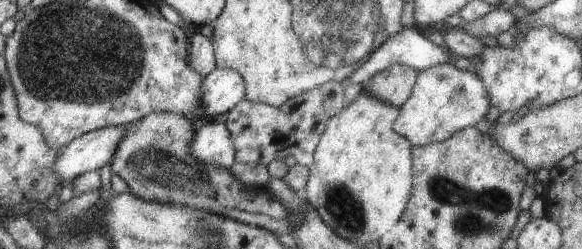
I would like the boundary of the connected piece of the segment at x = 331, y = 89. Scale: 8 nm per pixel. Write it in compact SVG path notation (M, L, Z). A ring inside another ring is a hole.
M335 81L303 91L278 107L242 99L226 112L225 126L233 134L233 145L236 147L234 159L236 162L266 166L272 160L284 160L290 155L301 166L308 167L313 163L313 151L324 125L342 107L342 87Z

